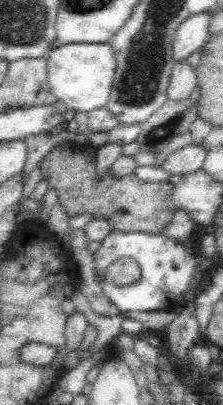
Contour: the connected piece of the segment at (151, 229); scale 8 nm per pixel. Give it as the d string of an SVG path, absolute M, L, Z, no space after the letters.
M89 142L85 144L65 143L54 147L39 163L43 178L49 181L49 192L57 195L57 201L63 207L63 210L70 216L90 213L91 217L103 218L109 220L109 224L113 230L122 232L141 232L159 234L164 233L165 227L171 223L178 207L172 200L172 192L174 185L167 183L149 183L140 181L135 177L134 173L125 171L120 173L119 177L114 179L109 169L108 175L101 180L95 176L95 156L97 146L93 146Z

